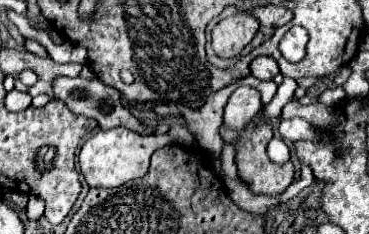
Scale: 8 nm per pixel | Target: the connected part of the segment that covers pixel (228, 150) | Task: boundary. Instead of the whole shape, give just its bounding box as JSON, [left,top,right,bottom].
[220,142,242,182]

